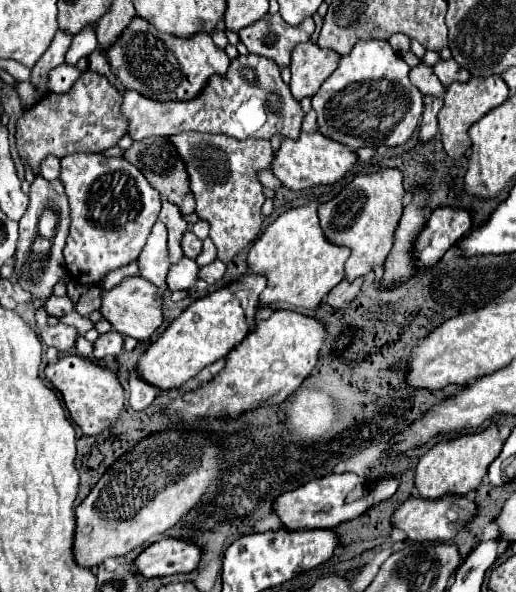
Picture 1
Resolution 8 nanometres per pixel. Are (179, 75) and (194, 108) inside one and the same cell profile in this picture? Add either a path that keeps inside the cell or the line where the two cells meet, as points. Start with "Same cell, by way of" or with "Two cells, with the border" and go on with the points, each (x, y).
Two cells, with the border (123, 89), (136, 91), (143, 95), (143, 97), (148, 97), (155, 101), (184, 101), (193, 99), (203, 90), (211, 75), (225, 75), (230, 61)

